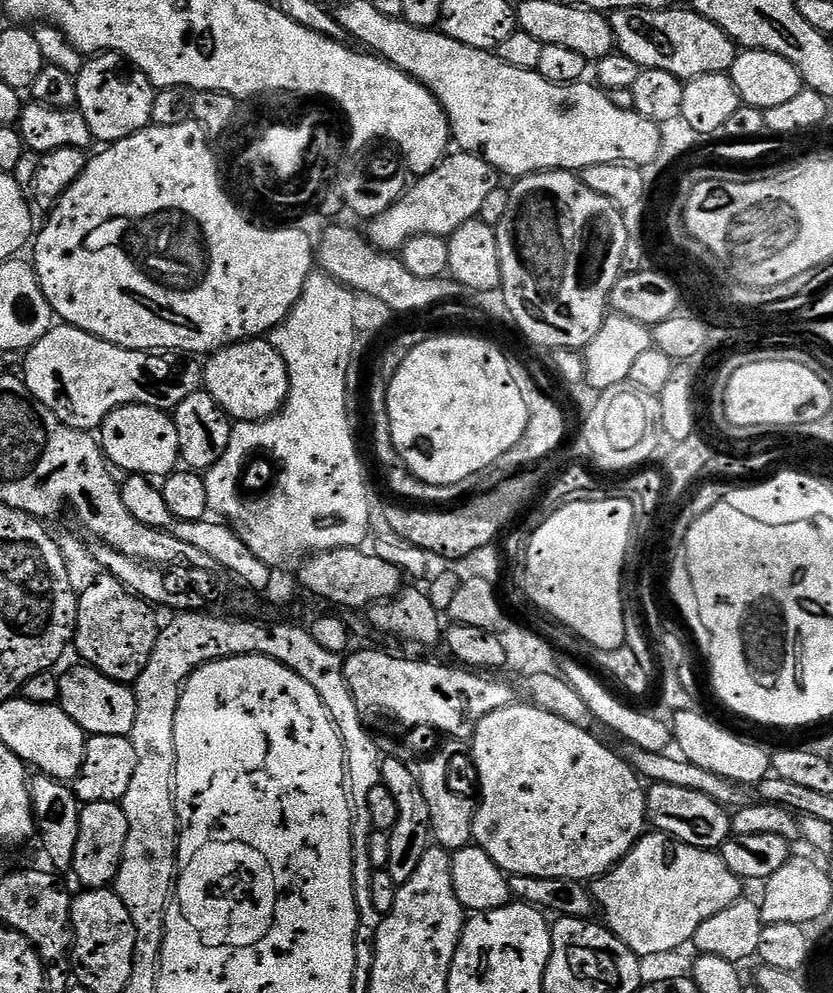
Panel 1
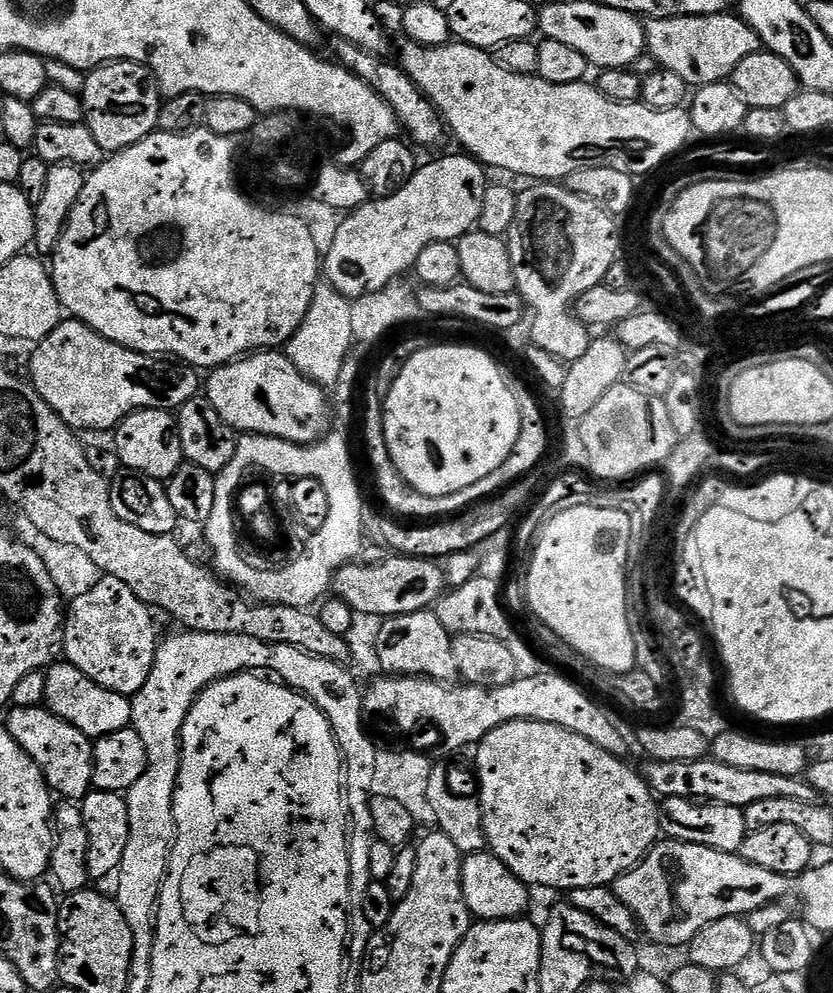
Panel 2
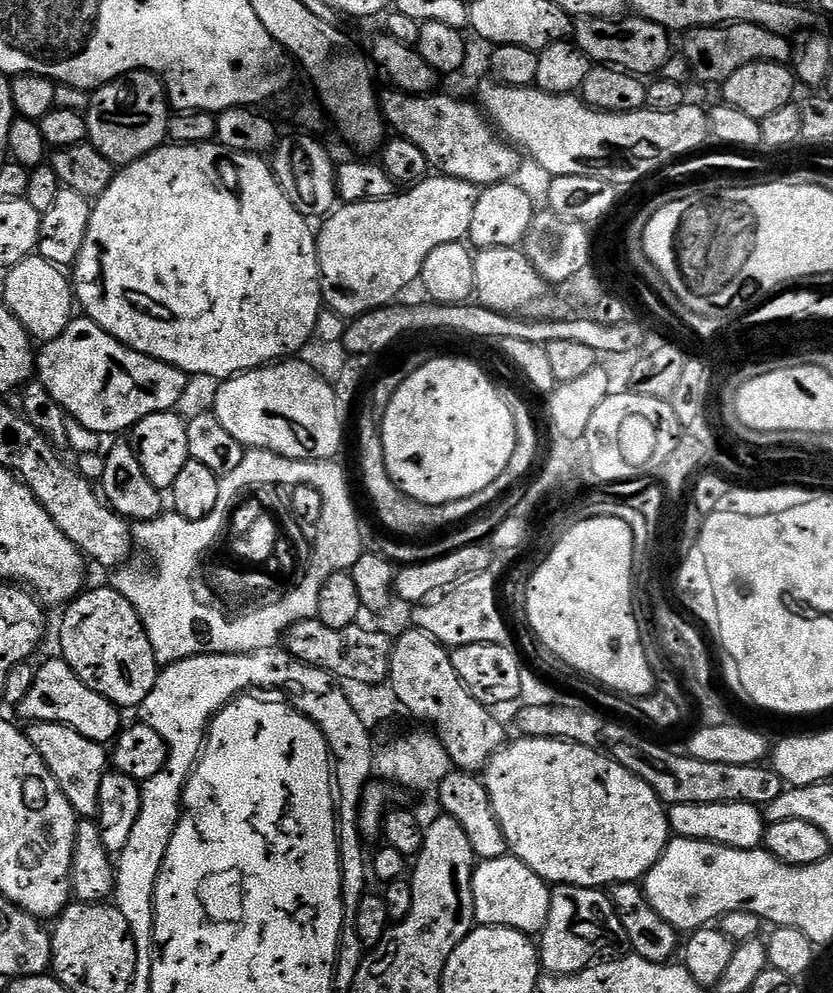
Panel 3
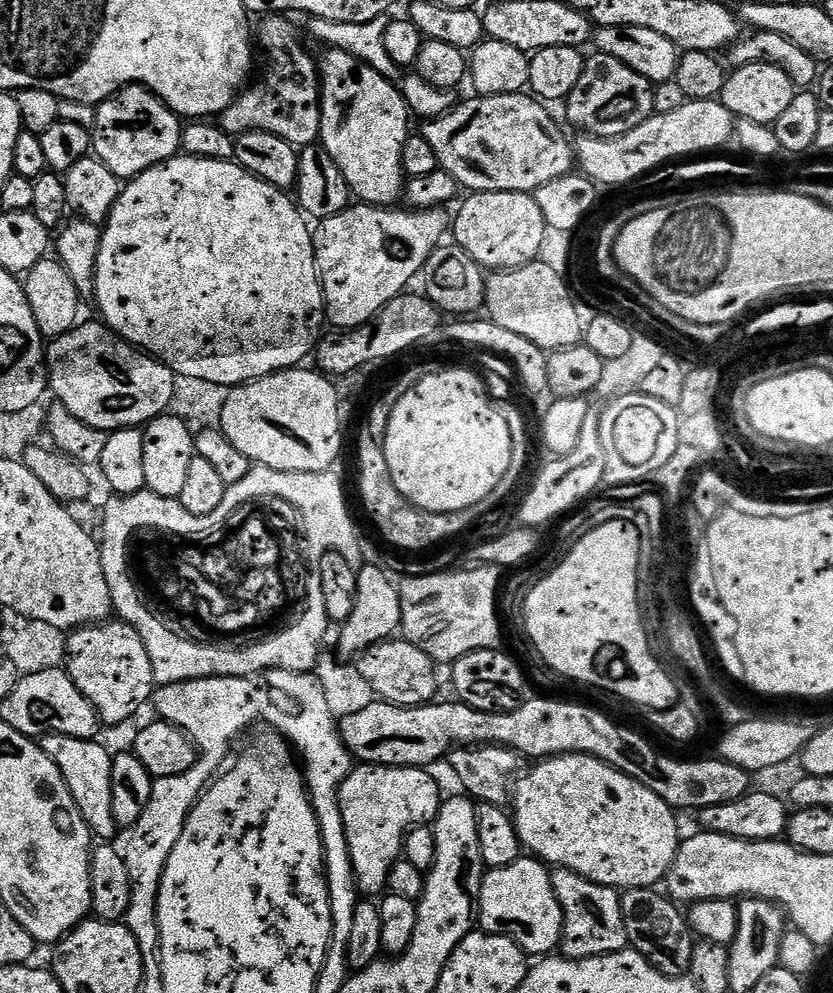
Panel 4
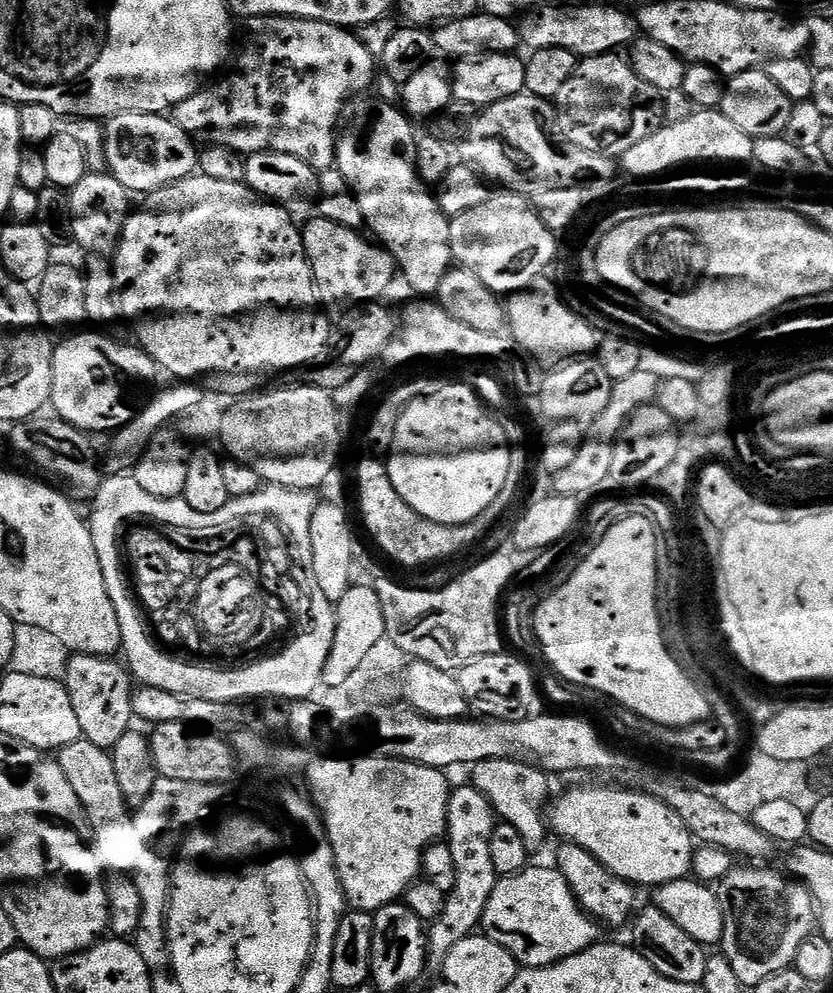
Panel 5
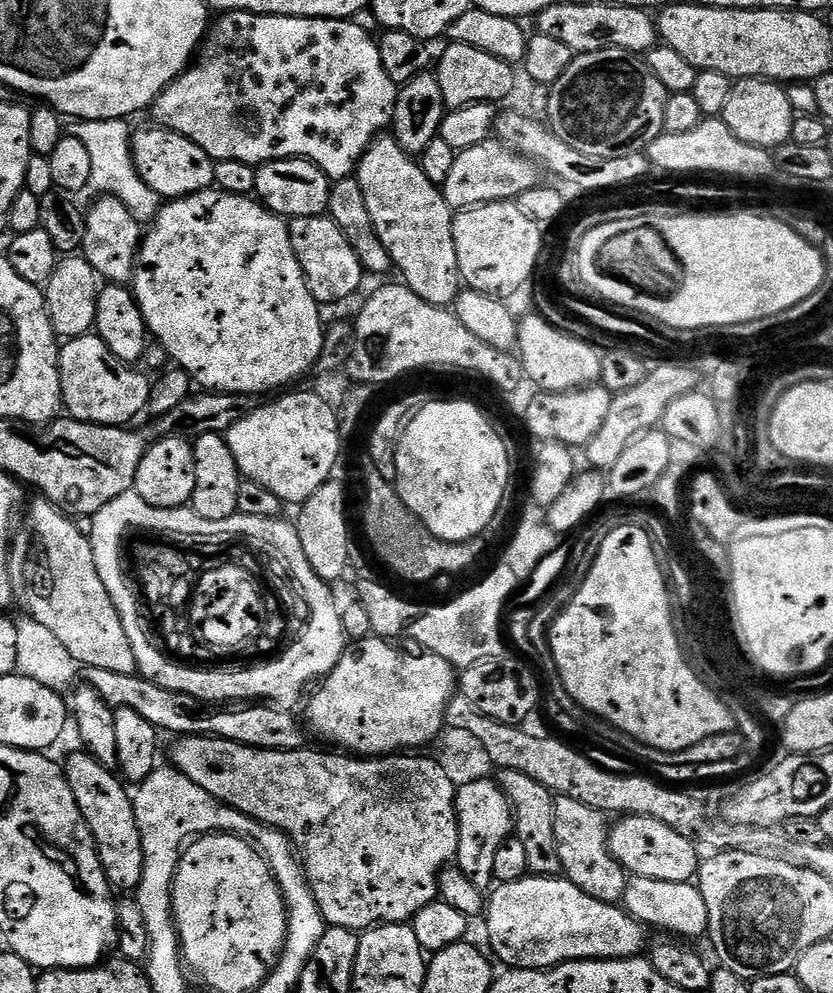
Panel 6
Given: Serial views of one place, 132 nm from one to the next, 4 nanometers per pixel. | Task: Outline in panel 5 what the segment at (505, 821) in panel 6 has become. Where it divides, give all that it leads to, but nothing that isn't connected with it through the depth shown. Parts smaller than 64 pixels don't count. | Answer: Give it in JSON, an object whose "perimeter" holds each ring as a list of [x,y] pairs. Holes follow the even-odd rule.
{"perimeter":[[[474,787],[452,788],[448,798],[448,830],[446,843],[454,858],[454,890],[445,899],[442,914],[431,921],[427,929],[428,964],[443,965],[450,950],[462,942],[462,938],[473,935],[481,927],[486,902],[490,902],[490,894],[498,879],[494,870],[494,862],[490,859],[490,834],[494,834],[494,826],[498,822],[495,810],[490,806],[486,794]]]}

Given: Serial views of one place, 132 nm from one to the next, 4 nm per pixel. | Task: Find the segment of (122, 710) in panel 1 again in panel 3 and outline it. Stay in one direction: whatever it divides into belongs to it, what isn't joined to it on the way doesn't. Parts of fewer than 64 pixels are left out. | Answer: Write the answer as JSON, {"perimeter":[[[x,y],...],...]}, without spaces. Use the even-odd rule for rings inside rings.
{"perimeter":[[[45,659],[41,664],[42,666],[36,668],[34,686],[30,686],[26,698],[22,698],[18,706],[18,712],[24,722],[68,724],[74,730],[78,730],[78,734],[99,744],[107,745],[115,741],[122,731],[121,709],[102,698],[102,694],[90,690],[90,686],[86,686],[86,682],[82,682],[82,678],[78,678],[74,670],[70,670],[64,659]]]}

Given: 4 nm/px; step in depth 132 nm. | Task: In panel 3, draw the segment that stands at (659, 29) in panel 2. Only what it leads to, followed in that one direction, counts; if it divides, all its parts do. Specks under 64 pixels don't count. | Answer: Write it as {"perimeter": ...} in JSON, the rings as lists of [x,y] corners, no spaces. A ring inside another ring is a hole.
{"perimeter":[[[719,24],[713,28],[693,28],[683,37],[682,54],[688,60],[691,75],[704,84],[723,86],[742,66],[754,62],[774,62],[775,64],[792,63],[793,45],[788,45],[789,37],[779,32],[762,30],[762,26],[749,24]]]}

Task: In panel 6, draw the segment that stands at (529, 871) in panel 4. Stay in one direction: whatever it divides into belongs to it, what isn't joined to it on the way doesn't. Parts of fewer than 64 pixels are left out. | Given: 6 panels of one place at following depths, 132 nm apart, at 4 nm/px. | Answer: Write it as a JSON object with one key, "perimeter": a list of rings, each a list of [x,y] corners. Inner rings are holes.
{"perimeter":[[[529,874],[518,882],[497,883],[491,892],[486,900],[488,944],[492,947],[491,955],[500,956],[501,962],[509,969],[555,968],[570,960],[628,960],[645,951],[645,925],[632,917],[620,904],[598,902],[598,898],[590,898],[590,894],[578,890],[578,886],[574,886],[566,878]]]}

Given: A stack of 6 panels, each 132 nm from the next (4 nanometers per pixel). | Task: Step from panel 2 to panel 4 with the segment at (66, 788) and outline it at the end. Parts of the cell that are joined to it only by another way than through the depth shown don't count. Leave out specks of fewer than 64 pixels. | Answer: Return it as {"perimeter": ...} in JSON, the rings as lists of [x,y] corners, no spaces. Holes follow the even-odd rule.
{"perimeter":[[[45,736],[42,740],[42,747],[44,753],[50,758],[50,762],[54,762],[54,766],[58,766],[58,770],[62,774],[62,778],[66,782],[66,786],[70,790],[70,794],[93,837],[100,842],[112,842],[117,839],[115,836],[118,835],[118,829],[114,822],[114,794],[110,791],[110,770],[112,769],[113,753],[111,751],[107,752],[98,741],[99,739],[96,738],[83,740],[73,736]]]}

